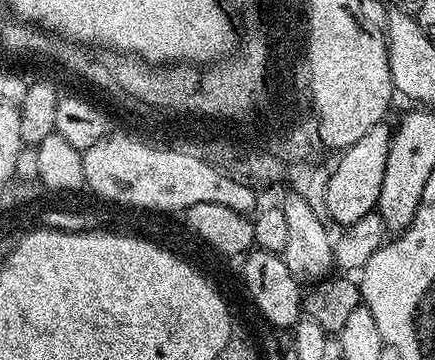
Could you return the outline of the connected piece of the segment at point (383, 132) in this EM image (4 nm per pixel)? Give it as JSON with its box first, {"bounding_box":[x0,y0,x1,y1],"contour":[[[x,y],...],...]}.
{"bounding_box":[325,125,391,225],"contour":[[[380,125],[369,129],[361,141],[346,148],[339,159],[339,164],[332,166],[328,188],[325,191],[326,214],[338,225],[349,225],[361,221],[370,211],[376,210],[381,193],[381,177],[385,177],[385,161],[391,144],[391,131]]]}

